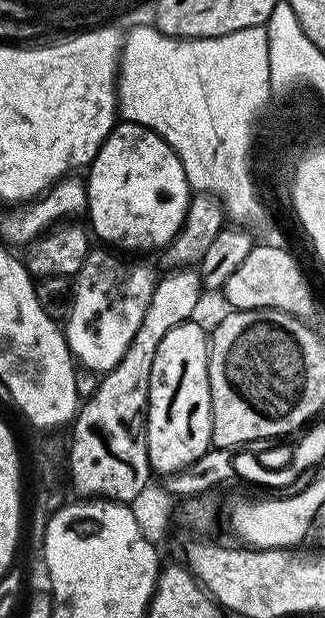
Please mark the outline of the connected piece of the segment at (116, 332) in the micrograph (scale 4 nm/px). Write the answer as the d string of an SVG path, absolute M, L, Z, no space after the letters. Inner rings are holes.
M107 247L92 248L81 271L73 278L71 307L67 310L65 324L62 326L72 358L80 366L98 375L113 371L113 367L121 363L125 351L129 351L129 343L133 343L133 335L137 335L137 327L141 327L141 319L145 319L145 307L149 307L149 299L155 290L157 273L143 261L126 261L123 257L126 256Z

